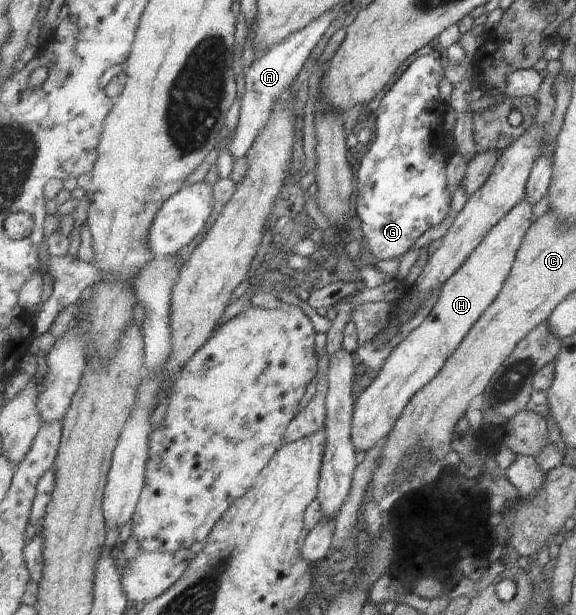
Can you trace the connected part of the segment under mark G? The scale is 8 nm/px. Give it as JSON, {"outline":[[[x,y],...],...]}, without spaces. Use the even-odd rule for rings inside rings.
{"outline":[[[423,56],[415,59],[407,70],[400,76],[396,84],[385,94],[381,100],[381,104],[377,109],[378,121],[376,123],[377,137],[372,142],[369,152],[361,159],[356,177],[356,218],[361,222],[363,238],[368,242],[367,247],[374,256],[375,261],[394,259],[394,257],[402,257],[406,255],[406,251],[410,251],[410,247],[416,243],[418,237],[422,237],[428,229],[438,227],[439,223],[446,221],[452,209],[452,201],[455,192],[448,191],[448,164],[453,159],[455,153],[447,143],[445,134],[447,133],[447,122],[445,121],[447,103],[440,101],[440,81],[445,77],[445,62],[443,59],[434,59],[432,56]]]}

